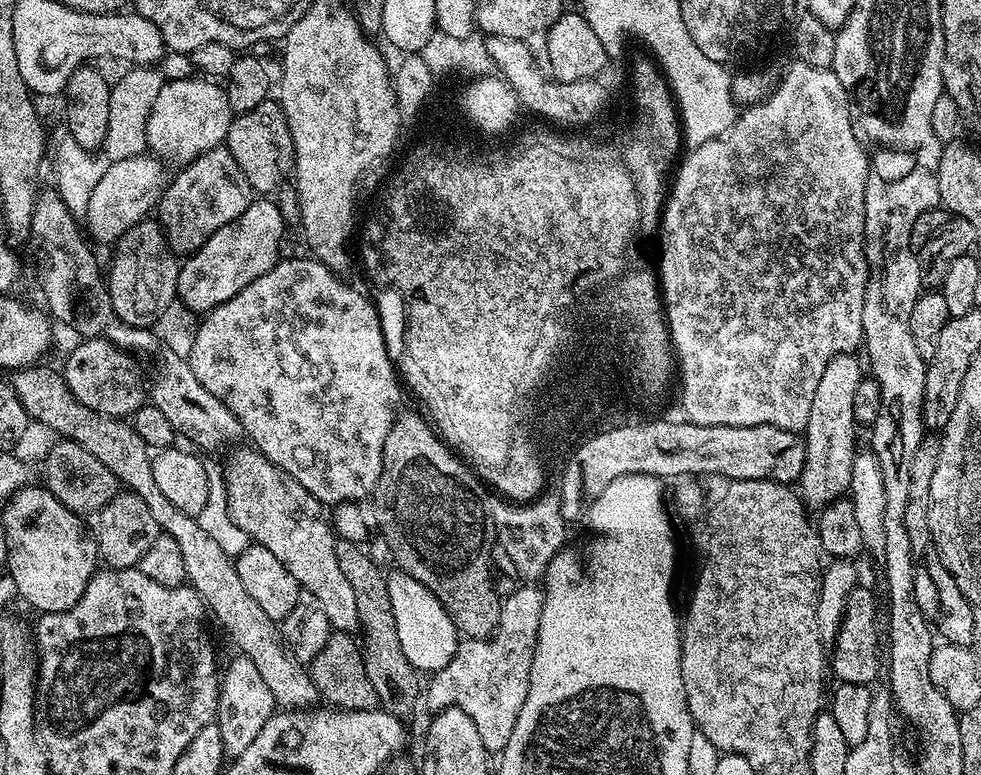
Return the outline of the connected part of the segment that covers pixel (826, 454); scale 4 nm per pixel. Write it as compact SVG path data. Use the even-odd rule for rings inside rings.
M851 353L832 358L818 382L810 404L810 416L802 433L806 446L806 462L798 481L801 499L809 509L820 510L827 504L835 503L849 486L850 470L856 453L852 419L854 393L864 379L864 373L856 358Z

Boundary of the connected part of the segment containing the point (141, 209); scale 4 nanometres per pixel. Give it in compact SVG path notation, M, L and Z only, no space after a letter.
M145 154L126 160L114 160L105 167L83 216L88 222L87 235L93 241L102 239L111 228L116 228L117 233L130 231L151 213L148 212L151 208L153 211L157 207L162 183L160 184L160 172L156 169L156 164L158 165L157 157Z

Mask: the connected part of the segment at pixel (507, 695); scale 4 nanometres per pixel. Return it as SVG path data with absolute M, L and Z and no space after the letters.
M528 582L523 586L513 587L503 597L500 605L500 621L491 637L487 640L465 639L454 656L450 658L450 662L444 668L431 673L429 680L432 681L426 684L426 696L428 692L428 704L434 708L432 710L462 709L472 719L474 726L478 726L482 746L489 754L503 753L510 742L510 734L514 734L514 722L518 722L518 714L526 702L526 694L530 690L530 666L536 649L538 622L542 614L543 601L544 593L535 583Z

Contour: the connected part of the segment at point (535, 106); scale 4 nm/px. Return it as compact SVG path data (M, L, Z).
M504 36L485 37L485 44L489 49L490 57L495 65L497 73L511 86L518 98L519 105L534 114L538 114L548 120L554 120L568 126L582 126L596 119L605 110L623 80L626 80L625 51L612 53L606 51L607 62L602 70L588 79L580 79L578 82L566 84L553 80L546 80L546 74L539 60L524 42L518 39L510 39Z

